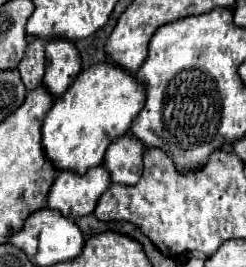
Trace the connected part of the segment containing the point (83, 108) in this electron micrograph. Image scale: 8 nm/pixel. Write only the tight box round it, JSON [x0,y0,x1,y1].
[43,62,145,174]

